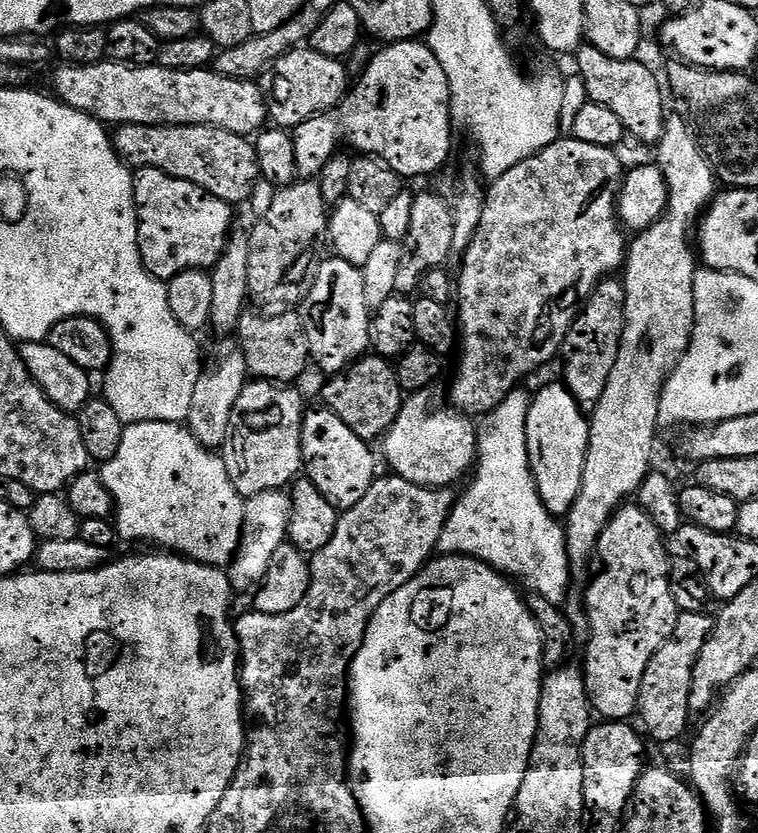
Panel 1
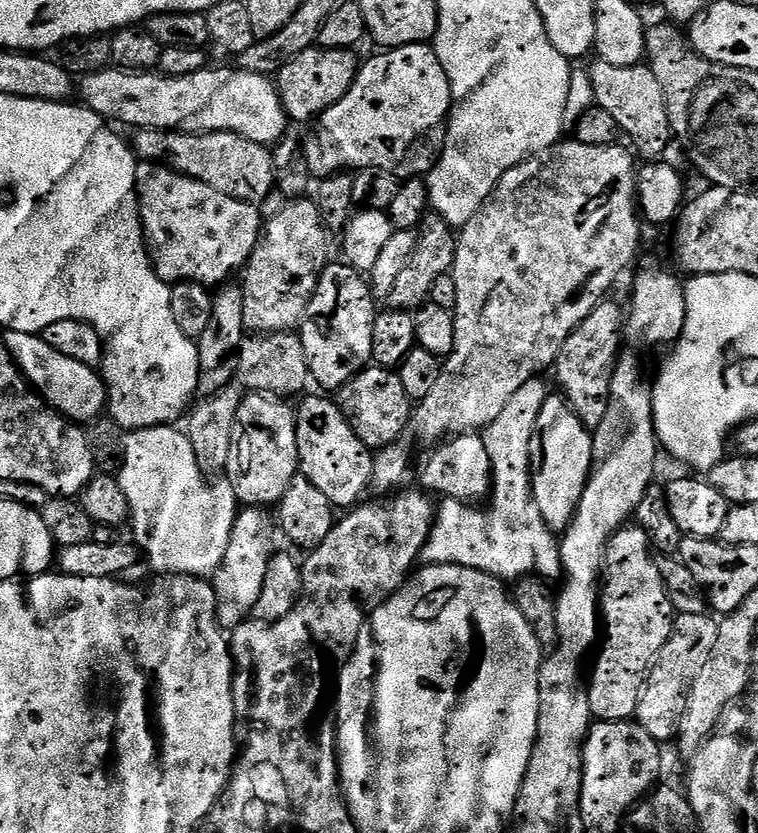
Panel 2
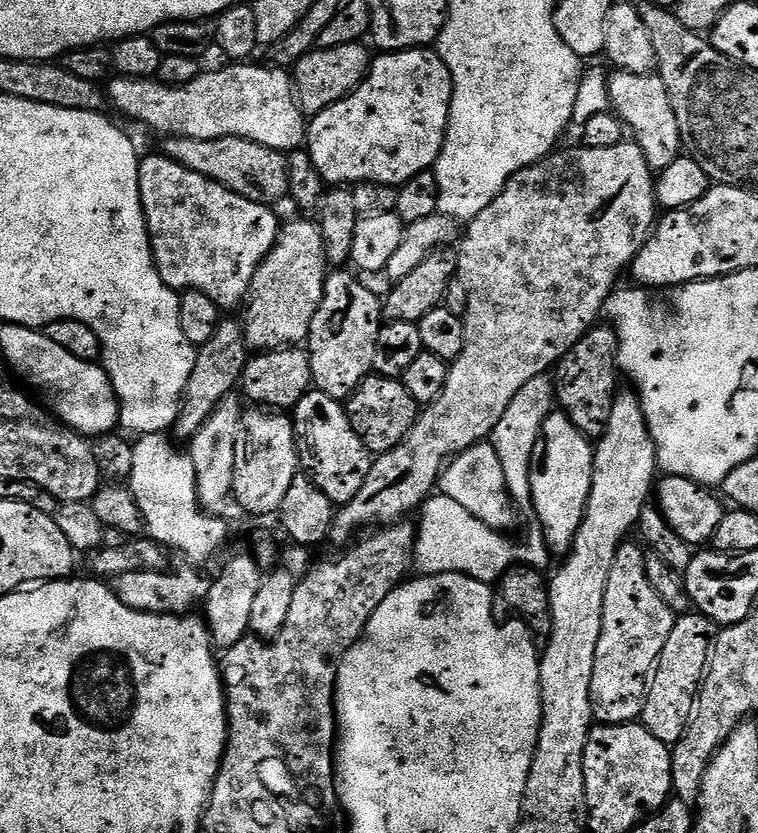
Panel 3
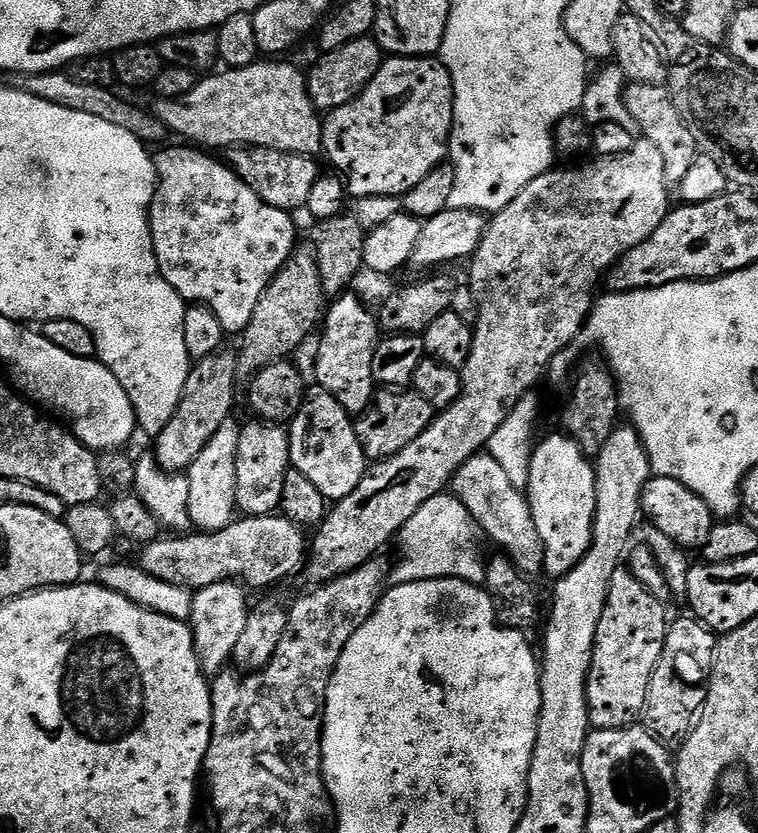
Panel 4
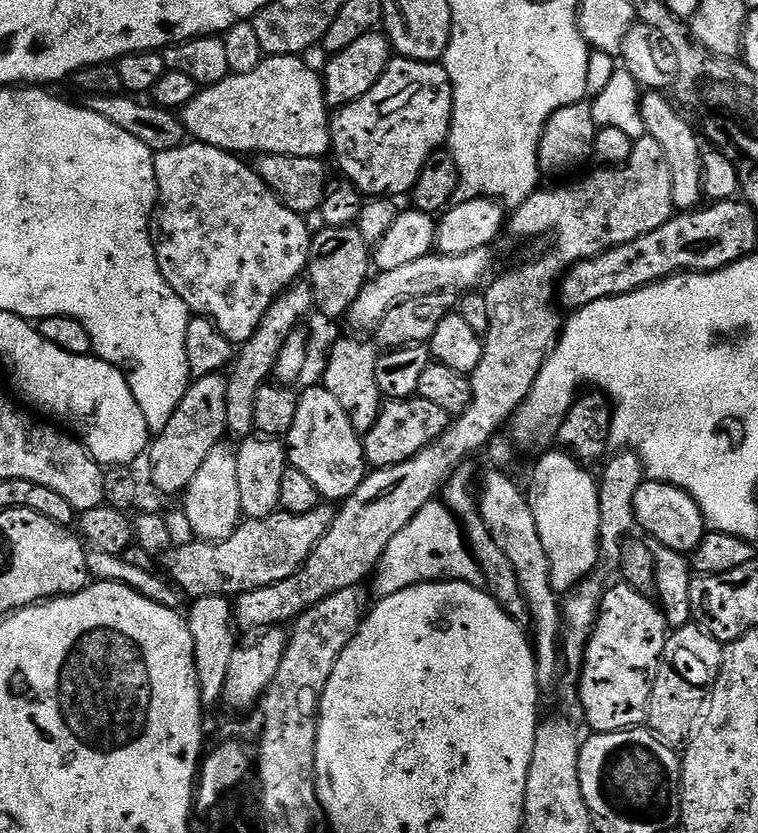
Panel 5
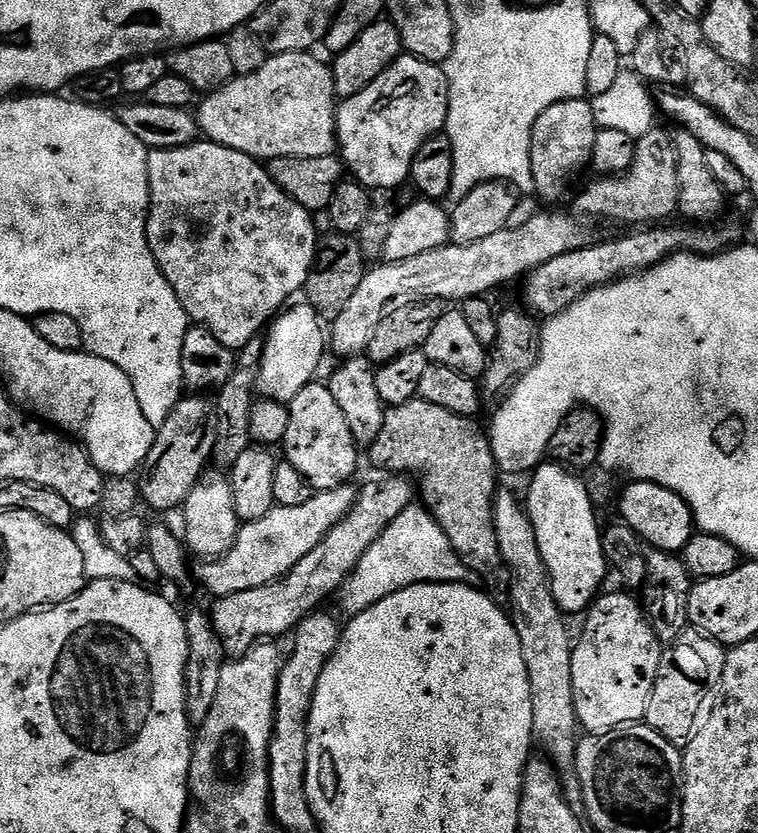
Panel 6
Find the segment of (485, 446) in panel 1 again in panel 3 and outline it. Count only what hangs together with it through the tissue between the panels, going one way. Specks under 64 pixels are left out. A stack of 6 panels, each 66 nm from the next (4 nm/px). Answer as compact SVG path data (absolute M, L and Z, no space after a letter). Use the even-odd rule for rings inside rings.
M545 374L538 378L530 378L518 394L514 394L510 406L506 406L506 414L502 414L498 426L494 426L491 439L496 445L498 462L502 462L502 474L506 474L506 486L513 501L520 506L531 505L530 462L532 451L540 437L540 427L545 418L554 410L556 386L551 375ZM443 494L429 496L419 509L419 516L420 520L418 519L416 529L416 545L412 547L412 564L419 575L433 576L434 574L450 574L453 572L454 574L466 574L478 582L492 586L517 562L537 570L547 569L550 553L544 545L543 531L535 530L536 532L530 533L528 541L515 548L508 541L509 537L505 533L495 532L490 526L486 526L486 522L474 518L474 514L470 514L470 510L466 510L459 502L454 502L454 498L446 498Z

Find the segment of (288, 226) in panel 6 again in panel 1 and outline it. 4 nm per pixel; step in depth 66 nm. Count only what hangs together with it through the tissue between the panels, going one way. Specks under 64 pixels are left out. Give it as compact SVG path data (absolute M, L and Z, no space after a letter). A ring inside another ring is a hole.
M157 168L135 169L132 185L138 218L138 246L146 270L165 282L182 270L210 270L223 254L228 238L234 231L233 205L214 198L202 186L174 178Z

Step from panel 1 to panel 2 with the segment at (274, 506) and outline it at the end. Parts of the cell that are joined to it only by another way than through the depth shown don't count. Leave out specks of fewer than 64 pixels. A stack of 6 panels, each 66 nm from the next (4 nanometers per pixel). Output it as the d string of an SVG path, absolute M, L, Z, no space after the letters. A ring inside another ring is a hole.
M251 506L241 507L236 513L234 530L230 530L230 546L226 546L226 558L222 558L222 566L218 566L214 577L216 613L220 627L225 630L236 628L256 611L258 597L262 594L262 582L266 582L266 566L274 554L274 516L270 513Z

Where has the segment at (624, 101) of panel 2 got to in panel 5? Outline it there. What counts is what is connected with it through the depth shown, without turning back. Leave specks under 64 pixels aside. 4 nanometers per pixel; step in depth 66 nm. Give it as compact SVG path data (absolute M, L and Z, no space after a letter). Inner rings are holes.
M648 90L641 95L640 109L642 110L644 130L647 135L659 142L666 154L666 162L670 162L673 209L680 212L691 212L701 207L704 196L704 187L702 186L704 152L702 147L700 148L700 140L696 137L691 122L683 116L685 113L671 99L668 101L664 96L667 95L660 90Z

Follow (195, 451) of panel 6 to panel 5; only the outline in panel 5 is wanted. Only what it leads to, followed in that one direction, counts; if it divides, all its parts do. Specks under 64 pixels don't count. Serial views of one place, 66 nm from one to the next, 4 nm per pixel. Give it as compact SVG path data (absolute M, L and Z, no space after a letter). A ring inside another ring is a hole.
M211 372L208 376L197 376L191 381L166 430L155 433L146 453L146 461L152 467L152 484L168 496L179 497L188 489L194 474L202 466L206 454L214 445L225 439L226 422L226 386L227 379L221 373Z

